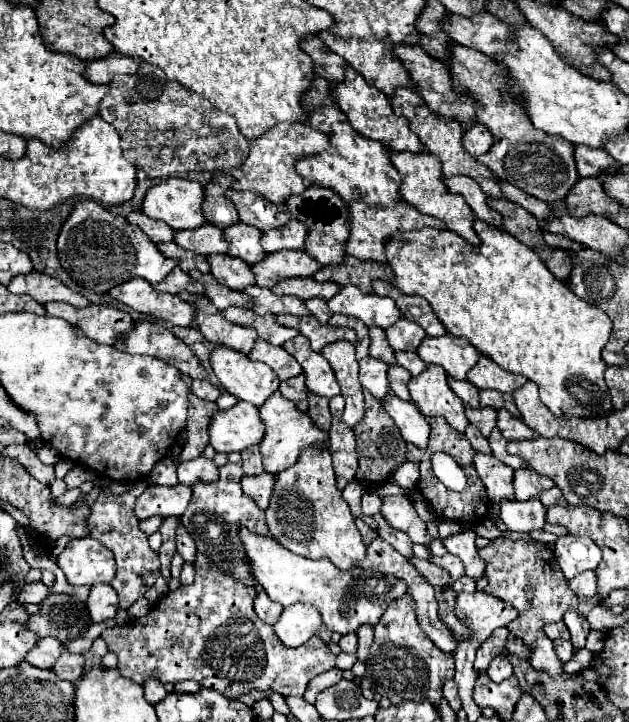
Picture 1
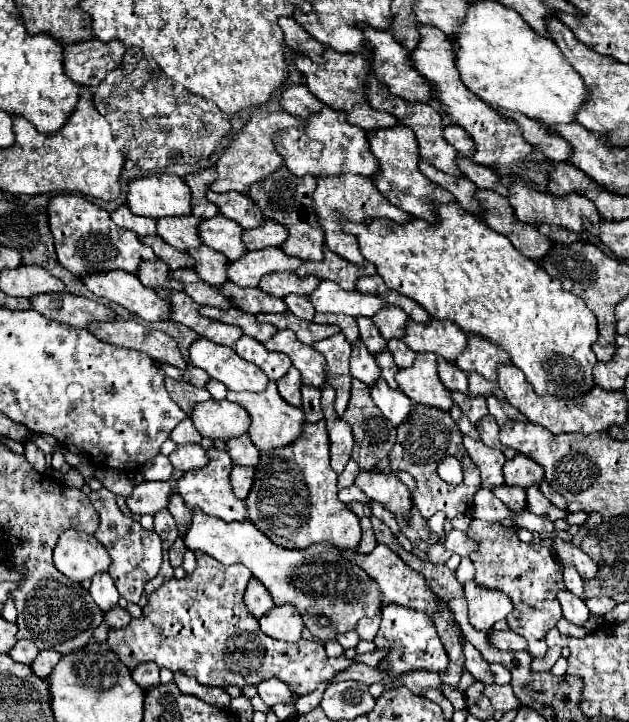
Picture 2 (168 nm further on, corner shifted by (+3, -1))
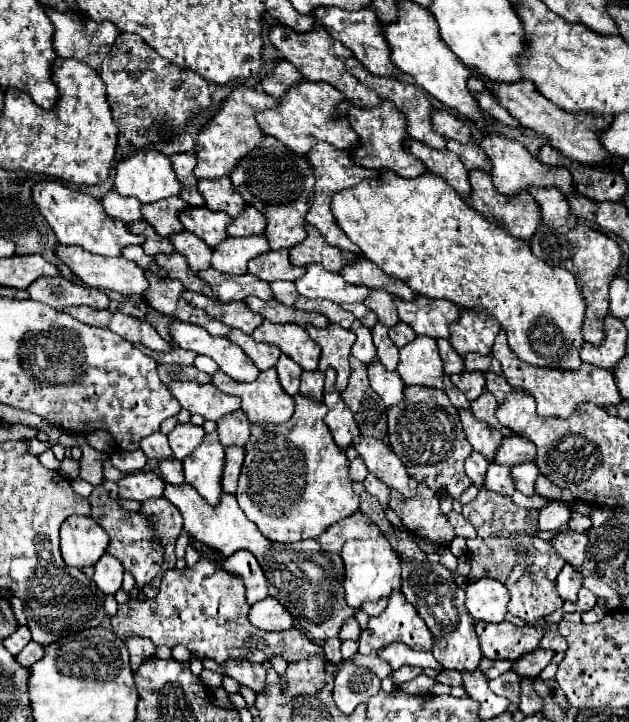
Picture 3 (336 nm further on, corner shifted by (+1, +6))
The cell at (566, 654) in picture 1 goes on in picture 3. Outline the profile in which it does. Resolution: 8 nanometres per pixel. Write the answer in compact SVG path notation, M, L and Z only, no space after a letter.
M535 649L531 653L525 653L519 661L513 661L513 671L519 673L521 677L537 677L553 659L555 653L547 649Z

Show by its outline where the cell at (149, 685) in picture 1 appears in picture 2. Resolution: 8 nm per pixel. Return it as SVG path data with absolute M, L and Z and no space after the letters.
M153 662L141 664L137 670L131 672L131 676L133 676L133 680L135 680L143 690L149 688L149 686L153 688L153 686L161 684L161 680L159 680L159 666L153 664Z

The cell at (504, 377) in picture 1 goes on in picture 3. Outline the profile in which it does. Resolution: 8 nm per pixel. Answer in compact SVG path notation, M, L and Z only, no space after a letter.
M461 309L459 319L449 325L449 341L459 355L467 355L471 351L479 355L489 355L499 329L499 321L495 321L489 313Z

